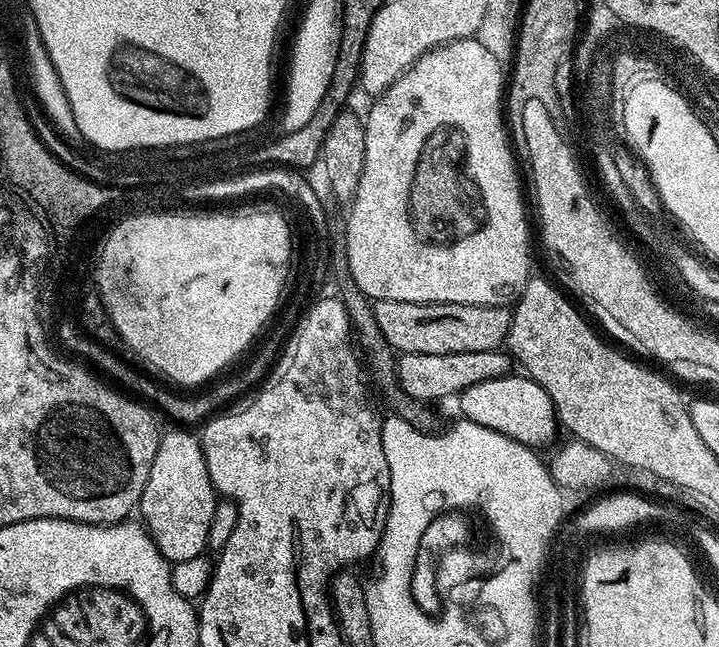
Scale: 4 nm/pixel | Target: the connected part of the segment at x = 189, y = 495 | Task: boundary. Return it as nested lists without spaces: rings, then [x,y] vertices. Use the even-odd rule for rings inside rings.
[[[168,430],[160,437],[158,454],[154,454],[154,466],[150,466],[150,478],[146,478],[146,490],[142,490],[138,505],[139,519],[169,562],[186,562],[186,558],[205,555],[210,522],[218,503],[203,446],[195,435],[188,433],[191,431],[180,431],[184,432]]]

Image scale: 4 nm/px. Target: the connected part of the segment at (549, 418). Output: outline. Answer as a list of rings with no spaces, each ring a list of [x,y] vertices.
[[[509,374],[502,378],[490,378],[486,382],[478,382],[461,392],[458,403],[463,419],[474,422],[478,426],[486,426],[506,438],[526,444],[533,450],[540,450],[558,433],[556,411],[550,402],[550,394],[538,382],[528,379],[527,375]]]

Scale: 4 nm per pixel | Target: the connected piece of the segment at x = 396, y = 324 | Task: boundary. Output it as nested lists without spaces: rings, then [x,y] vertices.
[[[377,300],[372,305],[374,318],[391,348],[403,354],[458,354],[474,350],[497,350],[507,341],[511,311],[499,304],[419,304]]]

